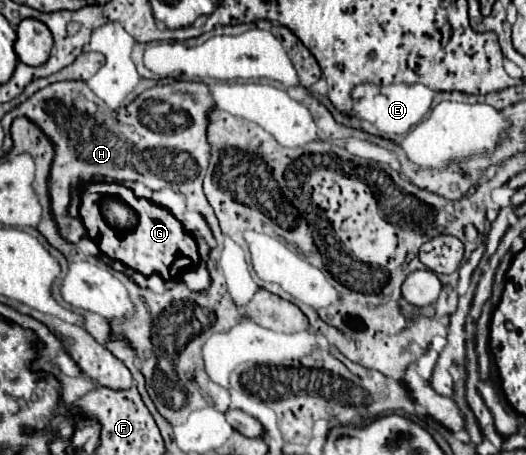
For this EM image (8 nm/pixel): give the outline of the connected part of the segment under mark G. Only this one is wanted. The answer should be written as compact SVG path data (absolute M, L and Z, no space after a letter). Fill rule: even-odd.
M93 181L81 183L79 199L81 199L79 215L81 215L81 221L87 229L87 235L111 259L125 263L127 267L143 273L145 277L157 273L163 279L171 279L171 265L181 257L191 259L193 265L199 263L195 239L189 233L185 233L183 225L167 209L159 207L157 203L153 203L149 199L137 199L135 193L131 189L127 189L125 185L121 185L121 183L93 183ZM101 197L117 197L119 201L129 205L137 213L137 225L133 229L117 229L117 227L107 225L107 221L101 217L101 211L99 211Z

